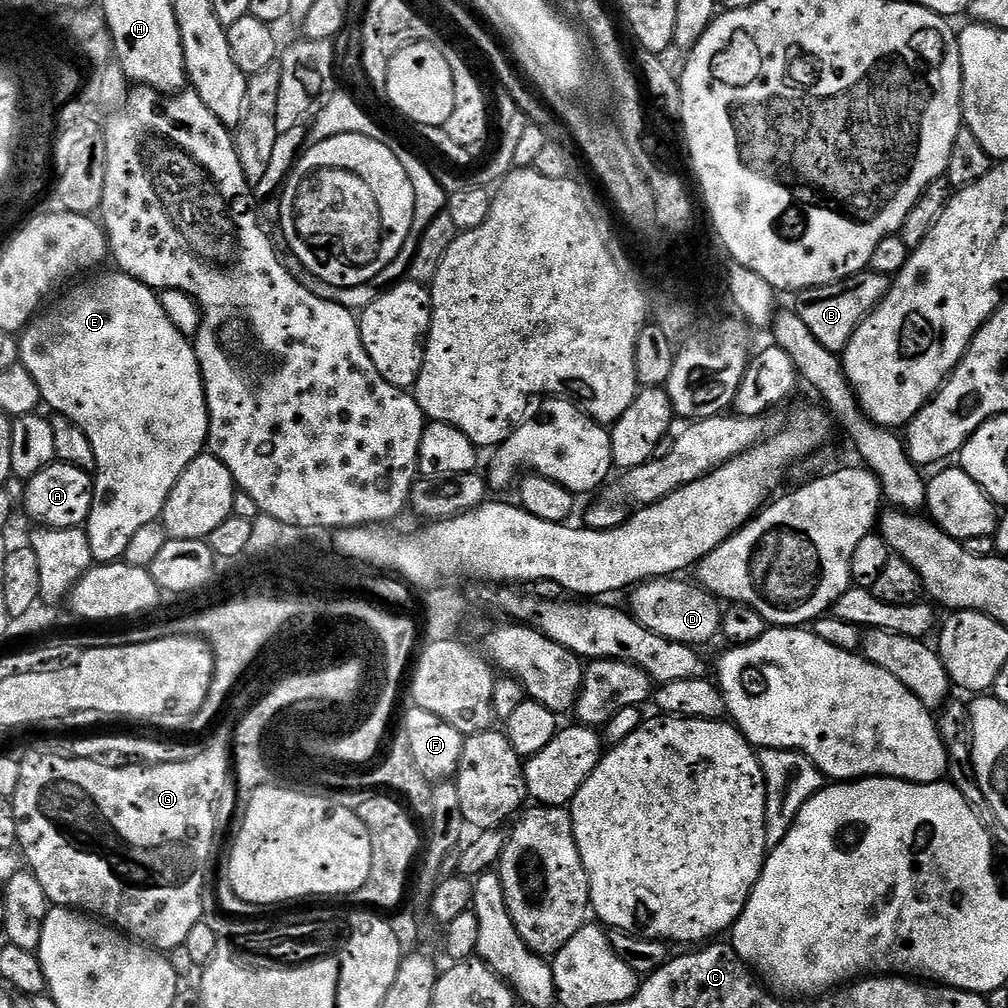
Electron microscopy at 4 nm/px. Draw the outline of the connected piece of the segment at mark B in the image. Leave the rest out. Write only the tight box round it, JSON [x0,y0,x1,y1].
[794,270,889,354]

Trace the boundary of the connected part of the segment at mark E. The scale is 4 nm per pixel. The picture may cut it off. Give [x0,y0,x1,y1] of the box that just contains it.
[18,271,208,565]

